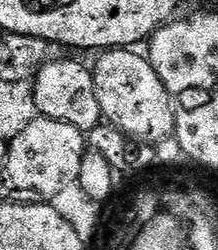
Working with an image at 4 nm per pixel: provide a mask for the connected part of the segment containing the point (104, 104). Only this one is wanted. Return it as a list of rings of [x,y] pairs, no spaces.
[[[118,48],[96,55],[97,63],[91,66],[95,96],[99,96],[102,119],[110,126],[118,126],[138,143],[156,144],[175,134],[177,112],[163,80],[159,80],[148,57],[144,53],[137,53],[141,52],[133,48]]]

